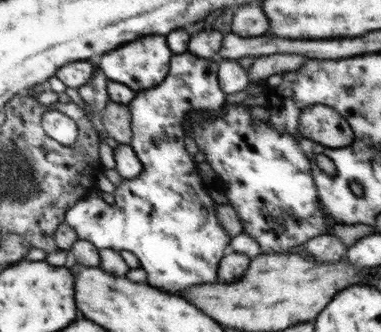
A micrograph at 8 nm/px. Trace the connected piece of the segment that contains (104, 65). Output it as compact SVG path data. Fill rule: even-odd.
M147 35L141 37L139 41L131 41L131 45L125 45L123 49L115 49L115 53L107 53L107 57L99 61L99 67L109 80L123 83L137 93L140 90L155 88L163 81L163 77L167 77L169 59L171 59L171 49L167 47L165 37Z

